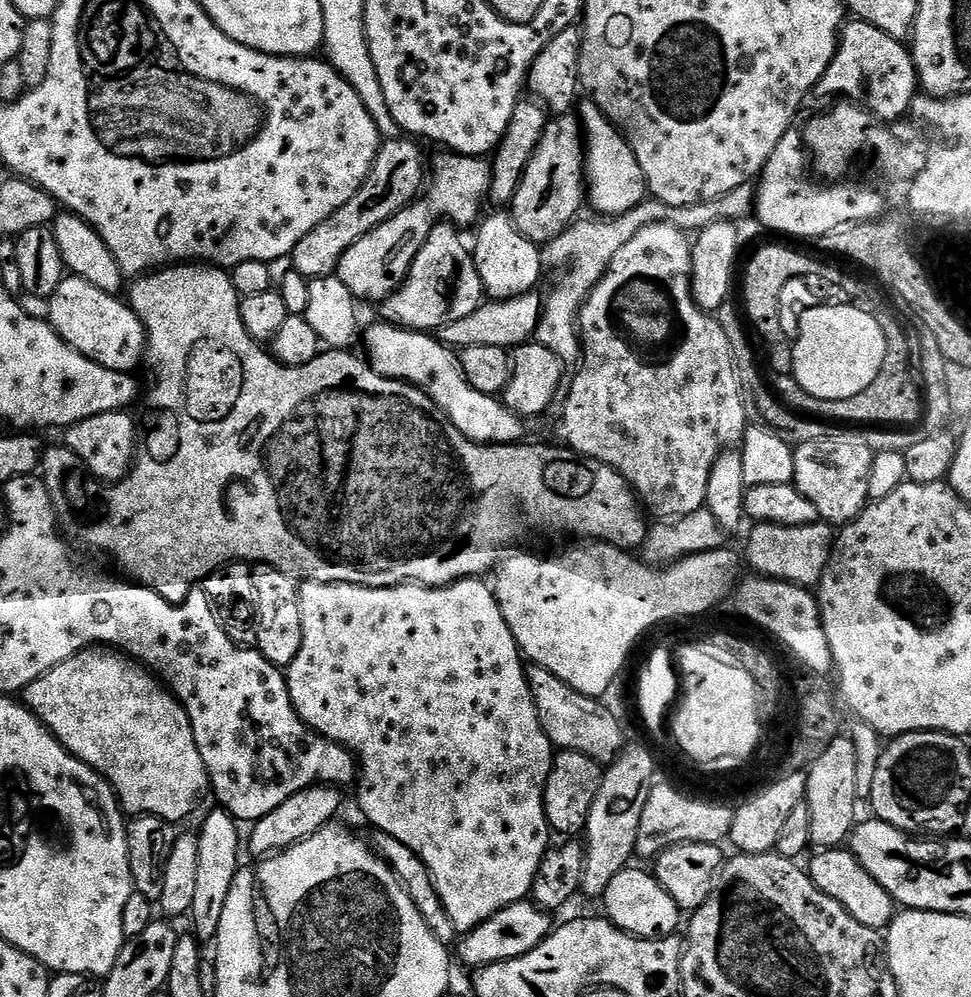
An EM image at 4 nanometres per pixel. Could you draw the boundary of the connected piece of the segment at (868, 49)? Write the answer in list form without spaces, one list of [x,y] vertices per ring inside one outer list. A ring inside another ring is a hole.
[[[856,18],[845,23],[840,34],[840,45],[836,47],[836,56],[830,62],[826,74],[820,79],[819,91],[833,92],[836,96],[848,96],[849,101],[855,102],[868,109],[873,117],[881,121],[896,120],[900,115],[907,113],[912,107],[912,99],[918,95],[918,81],[916,67],[912,61],[911,51],[901,41],[894,39],[890,34],[878,30],[878,26],[867,24]]]

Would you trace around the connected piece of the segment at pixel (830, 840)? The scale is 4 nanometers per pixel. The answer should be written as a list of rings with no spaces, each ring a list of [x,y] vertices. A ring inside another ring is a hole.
[[[841,734],[807,769],[808,790],[806,803],[812,823],[812,844],[817,849],[839,848],[851,837],[857,823],[858,801],[854,794],[854,742]]]

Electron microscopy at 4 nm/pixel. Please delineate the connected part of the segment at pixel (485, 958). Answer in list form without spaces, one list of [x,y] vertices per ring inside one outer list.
[[[527,899],[520,900],[514,906],[506,906],[506,910],[498,910],[498,914],[486,918],[486,922],[482,922],[473,932],[463,933],[458,944],[460,956],[472,970],[522,958],[522,954],[530,954],[530,950],[538,947],[554,930],[554,923],[548,916],[551,915],[545,909]]]

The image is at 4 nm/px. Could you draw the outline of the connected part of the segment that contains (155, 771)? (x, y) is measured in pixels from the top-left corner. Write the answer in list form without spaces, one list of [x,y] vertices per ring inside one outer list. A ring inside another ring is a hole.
[[[111,647],[82,649],[74,658],[30,682],[22,700],[68,753],[89,764],[111,784],[121,809],[133,817],[160,816],[163,820],[181,822],[195,810],[200,795],[209,791],[208,771],[180,701],[147,668]]]

